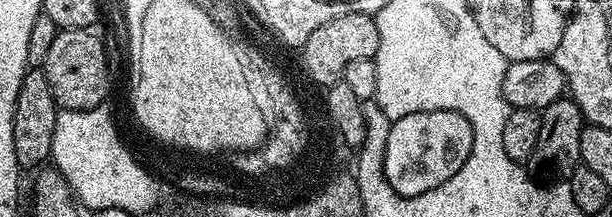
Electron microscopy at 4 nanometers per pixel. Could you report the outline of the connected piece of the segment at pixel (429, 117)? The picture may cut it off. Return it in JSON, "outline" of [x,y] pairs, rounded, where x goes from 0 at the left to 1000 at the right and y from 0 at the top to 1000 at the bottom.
{"outline":[[[667,512],[652,525],[637,585],[626,797],[637,839],[636,876],[655,899],[658,922],[725,853],[768,719],[775,645],[771,576],[748,512]]]}

